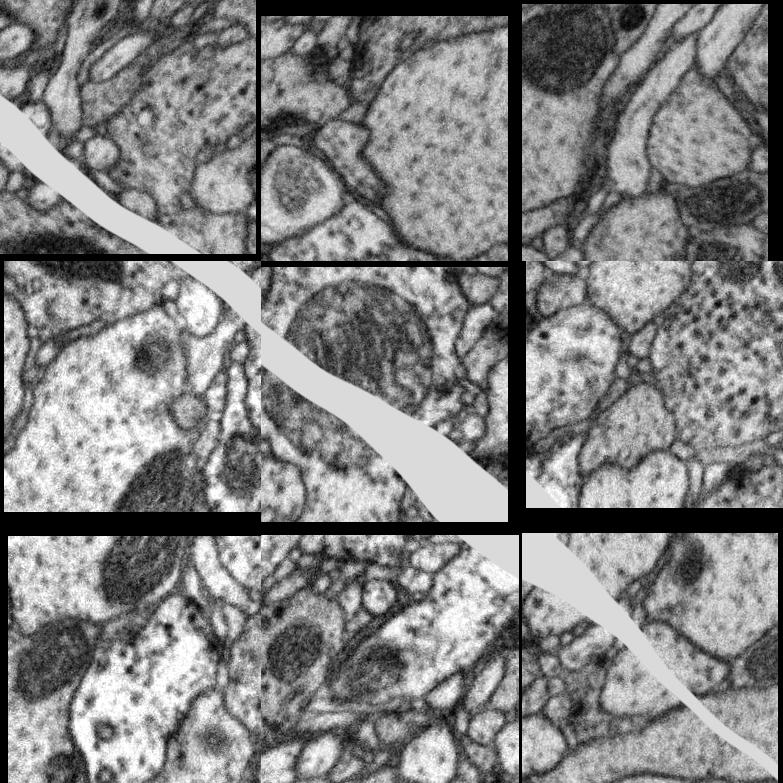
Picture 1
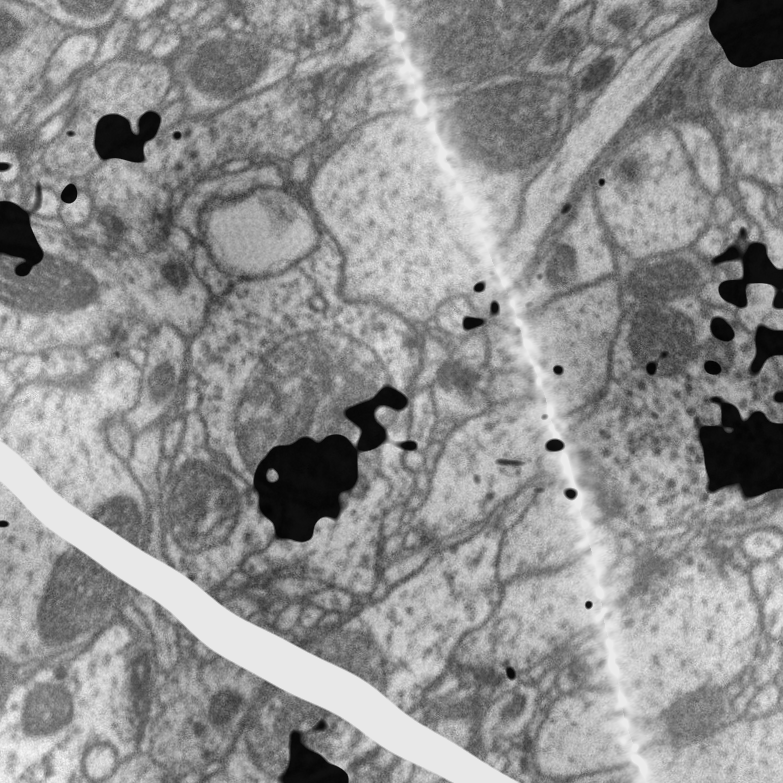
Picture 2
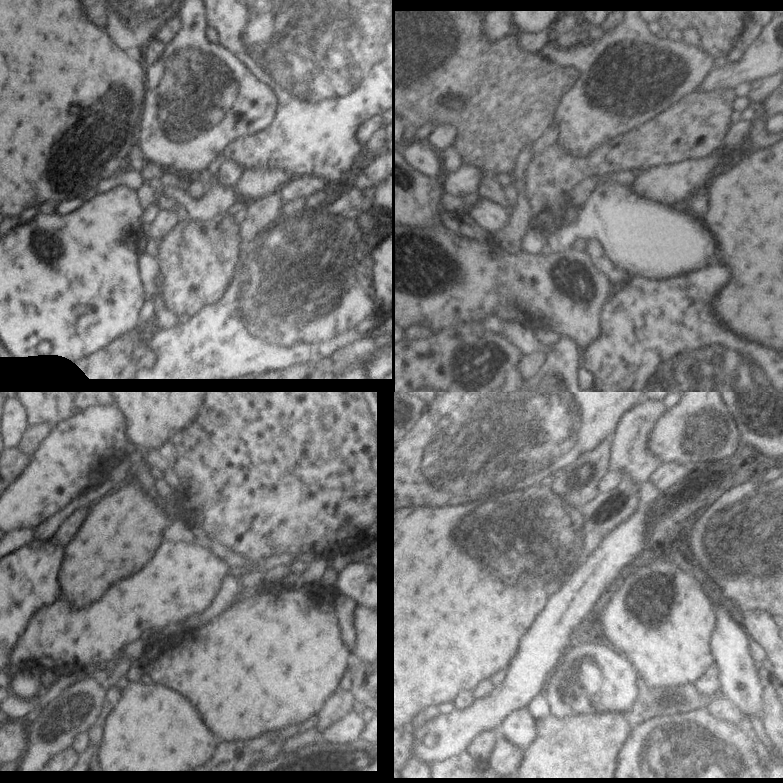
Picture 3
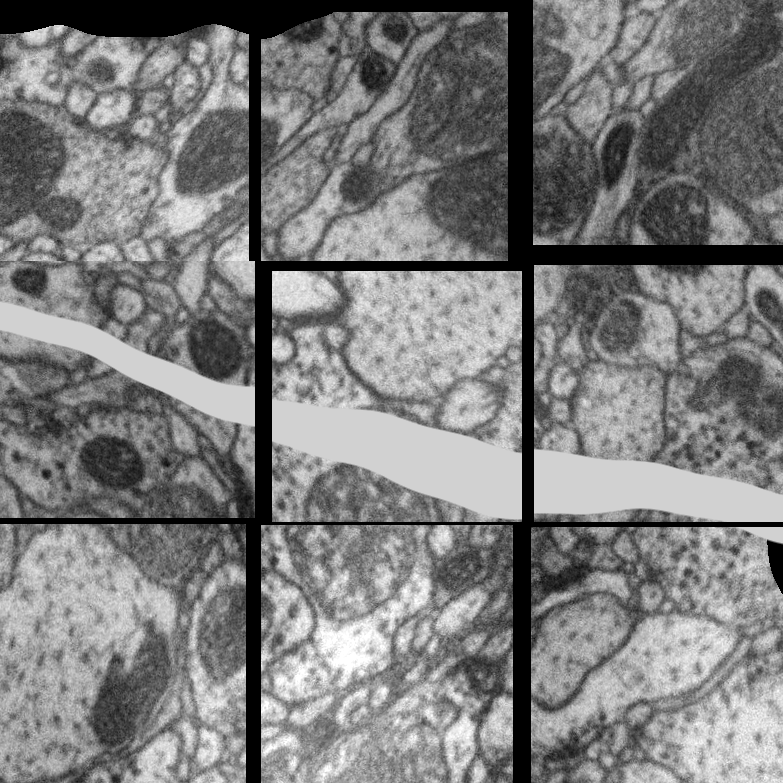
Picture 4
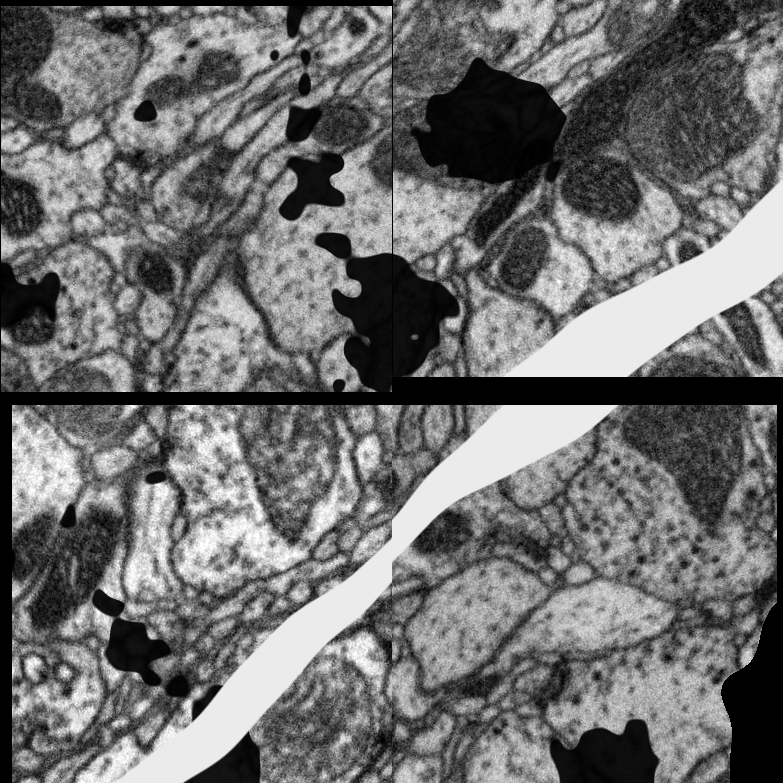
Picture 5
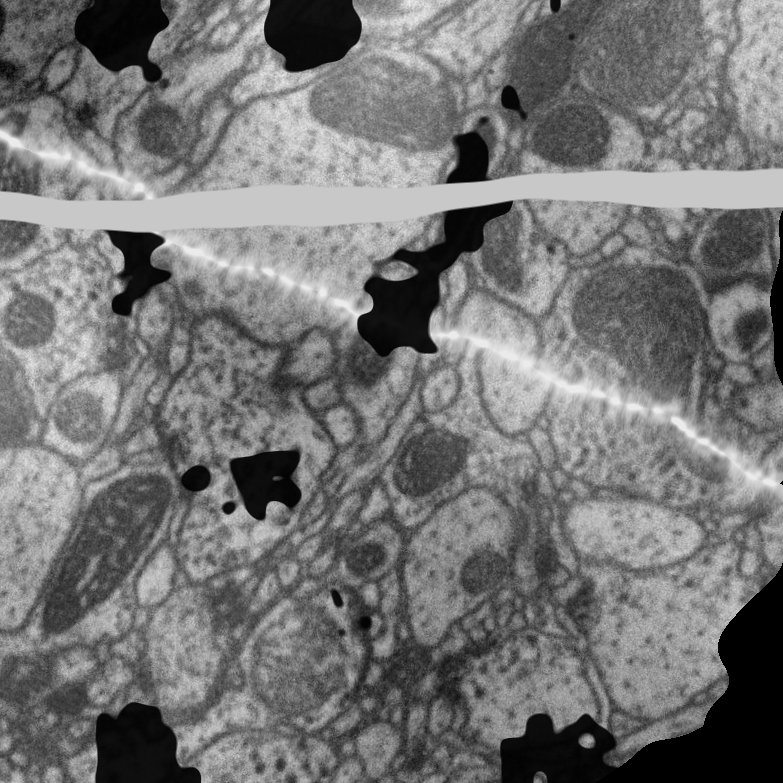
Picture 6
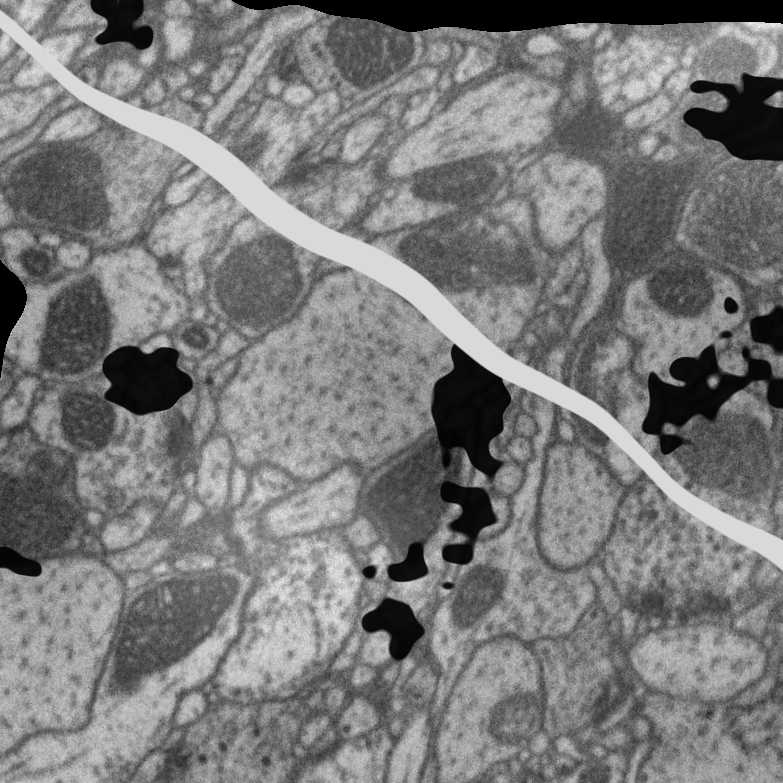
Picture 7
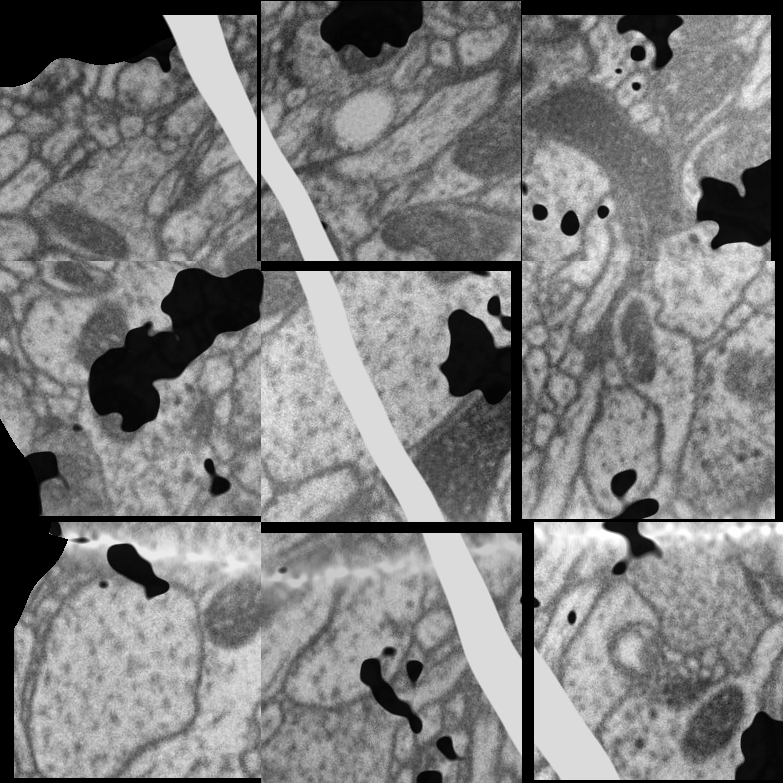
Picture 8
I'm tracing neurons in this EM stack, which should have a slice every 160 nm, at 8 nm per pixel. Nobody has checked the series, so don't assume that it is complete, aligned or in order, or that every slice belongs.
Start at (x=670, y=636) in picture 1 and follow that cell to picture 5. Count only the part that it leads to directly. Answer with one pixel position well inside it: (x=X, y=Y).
(x=519, y=775)

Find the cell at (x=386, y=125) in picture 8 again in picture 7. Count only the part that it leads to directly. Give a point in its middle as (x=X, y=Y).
(x=360, y=137)

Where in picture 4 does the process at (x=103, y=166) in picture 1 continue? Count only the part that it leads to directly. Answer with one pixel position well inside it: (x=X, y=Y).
(x=127, y=305)

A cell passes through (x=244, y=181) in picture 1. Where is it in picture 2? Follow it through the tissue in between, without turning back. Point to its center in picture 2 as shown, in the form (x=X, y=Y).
(x=228, y=186)

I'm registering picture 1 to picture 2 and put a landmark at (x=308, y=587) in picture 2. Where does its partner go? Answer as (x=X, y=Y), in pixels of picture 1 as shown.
(x=341, y=574)

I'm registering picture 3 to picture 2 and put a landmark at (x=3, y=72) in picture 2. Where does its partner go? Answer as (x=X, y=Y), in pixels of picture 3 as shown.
(x=421, y=58)

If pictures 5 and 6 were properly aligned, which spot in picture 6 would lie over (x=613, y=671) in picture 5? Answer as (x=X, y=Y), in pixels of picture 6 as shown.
(x=621, y=589)

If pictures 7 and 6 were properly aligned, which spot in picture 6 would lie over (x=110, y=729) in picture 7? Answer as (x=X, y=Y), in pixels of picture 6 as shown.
(x=62, y=629)

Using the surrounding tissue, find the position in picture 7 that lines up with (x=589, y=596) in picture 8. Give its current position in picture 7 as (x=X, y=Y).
(x=469, y=662)

